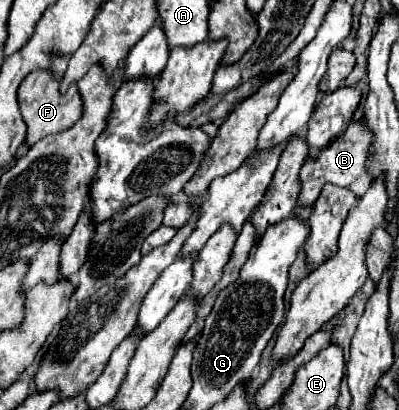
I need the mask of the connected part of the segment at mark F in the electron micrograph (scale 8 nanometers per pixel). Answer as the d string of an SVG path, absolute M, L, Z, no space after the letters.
M35 70L31 72L23 84L19 86L17 92L17 100L19 100L19 112L27 124L27 136L25 136L25 144L35 144L45 136L51 134L59 134L67 128L71 128L79 116L81 116L81 100L79 100L79 92L77 92L77 84L71 84L71 88L61 94L59 92L59 82L53 80L49 76L47 70Z

